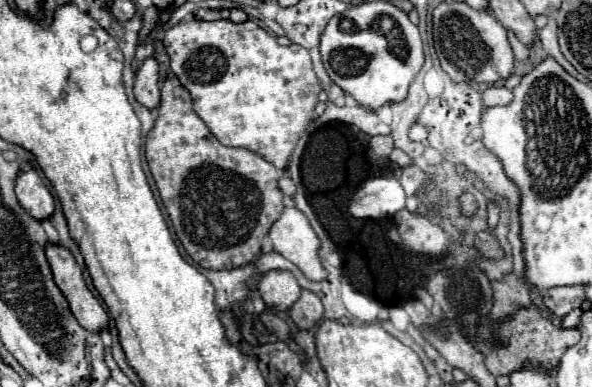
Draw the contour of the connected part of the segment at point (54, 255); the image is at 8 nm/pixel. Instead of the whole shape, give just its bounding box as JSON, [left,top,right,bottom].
[45,243,109,333]

